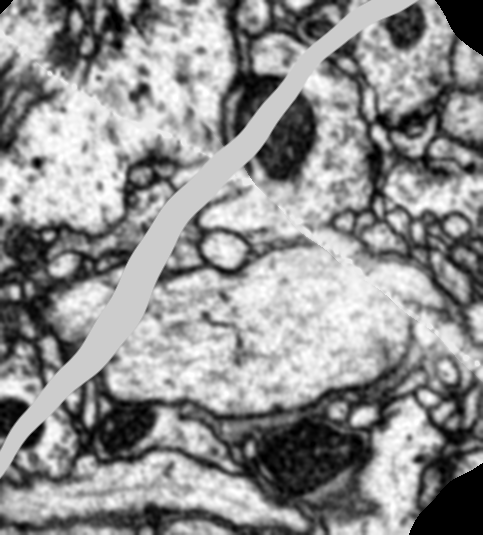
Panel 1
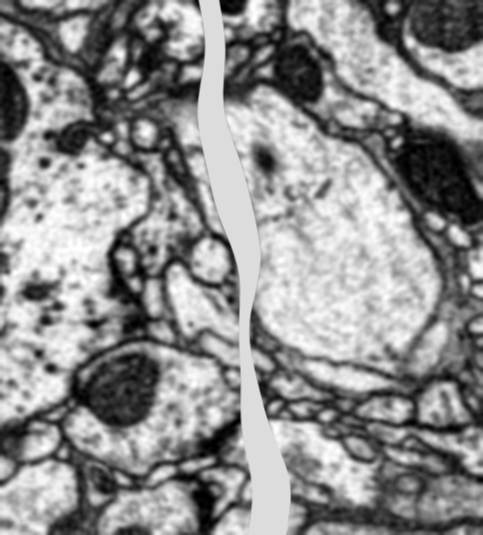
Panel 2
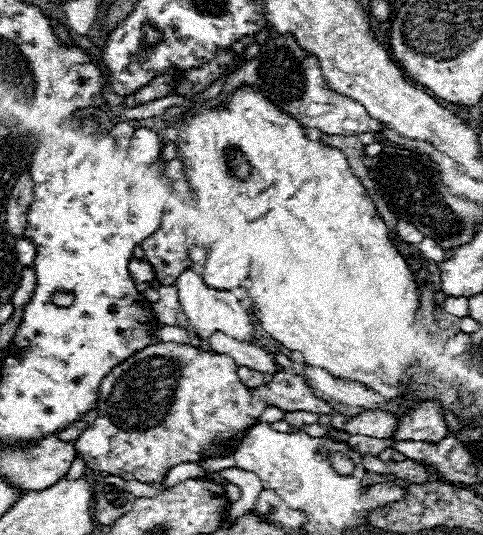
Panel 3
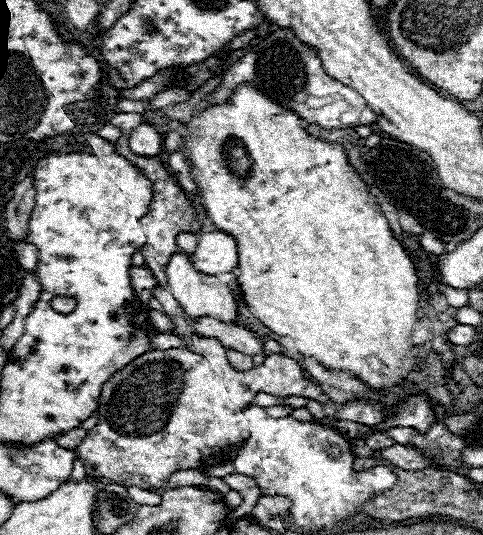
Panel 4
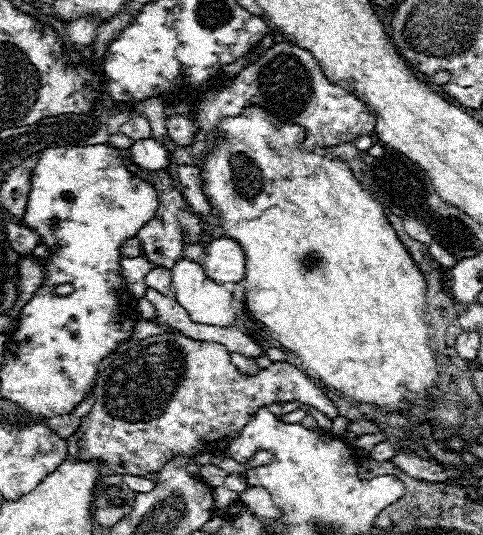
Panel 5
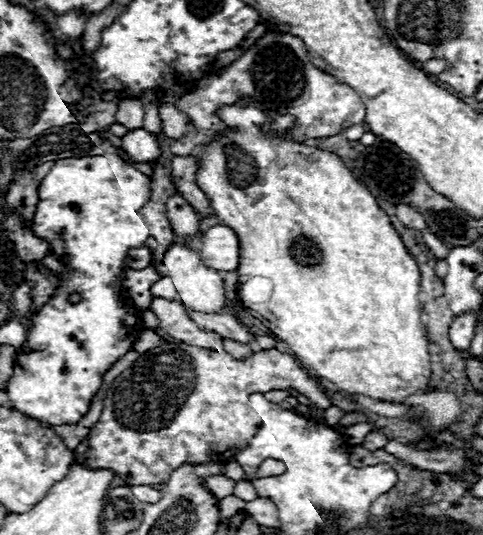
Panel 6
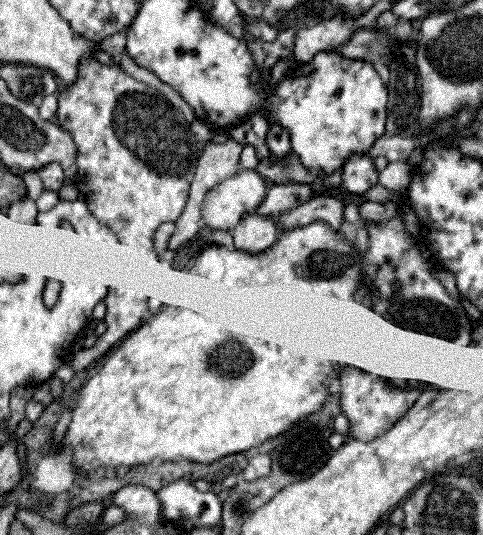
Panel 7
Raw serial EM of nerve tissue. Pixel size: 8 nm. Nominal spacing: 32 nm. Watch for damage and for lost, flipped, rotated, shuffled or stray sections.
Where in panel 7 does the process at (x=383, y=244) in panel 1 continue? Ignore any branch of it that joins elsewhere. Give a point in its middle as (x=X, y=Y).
(x=137, y=150)

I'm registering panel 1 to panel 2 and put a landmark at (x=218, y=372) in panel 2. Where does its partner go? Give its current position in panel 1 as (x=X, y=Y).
(x=329, y=219)

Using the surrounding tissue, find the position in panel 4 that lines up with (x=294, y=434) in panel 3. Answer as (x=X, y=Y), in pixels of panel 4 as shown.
(x=284, y=420)

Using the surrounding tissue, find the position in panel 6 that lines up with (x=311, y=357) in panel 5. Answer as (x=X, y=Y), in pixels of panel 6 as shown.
(x=304, y=346)

